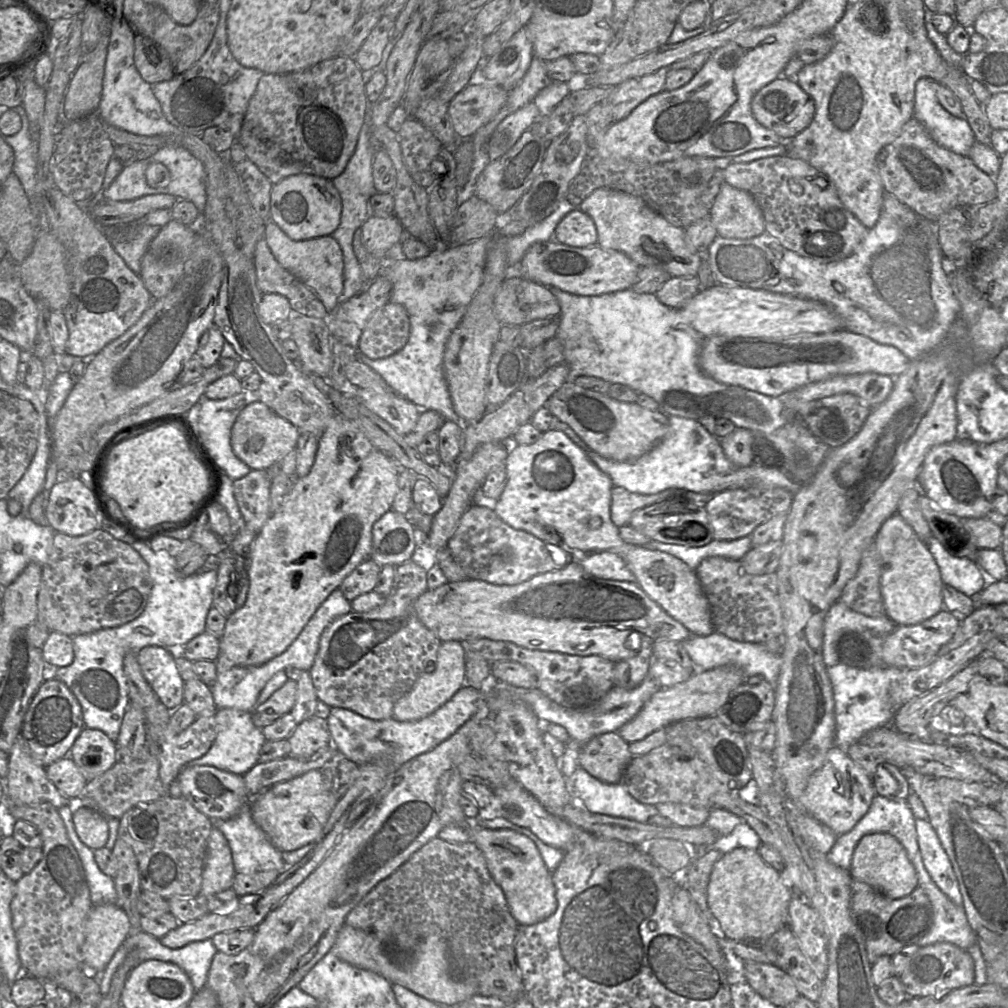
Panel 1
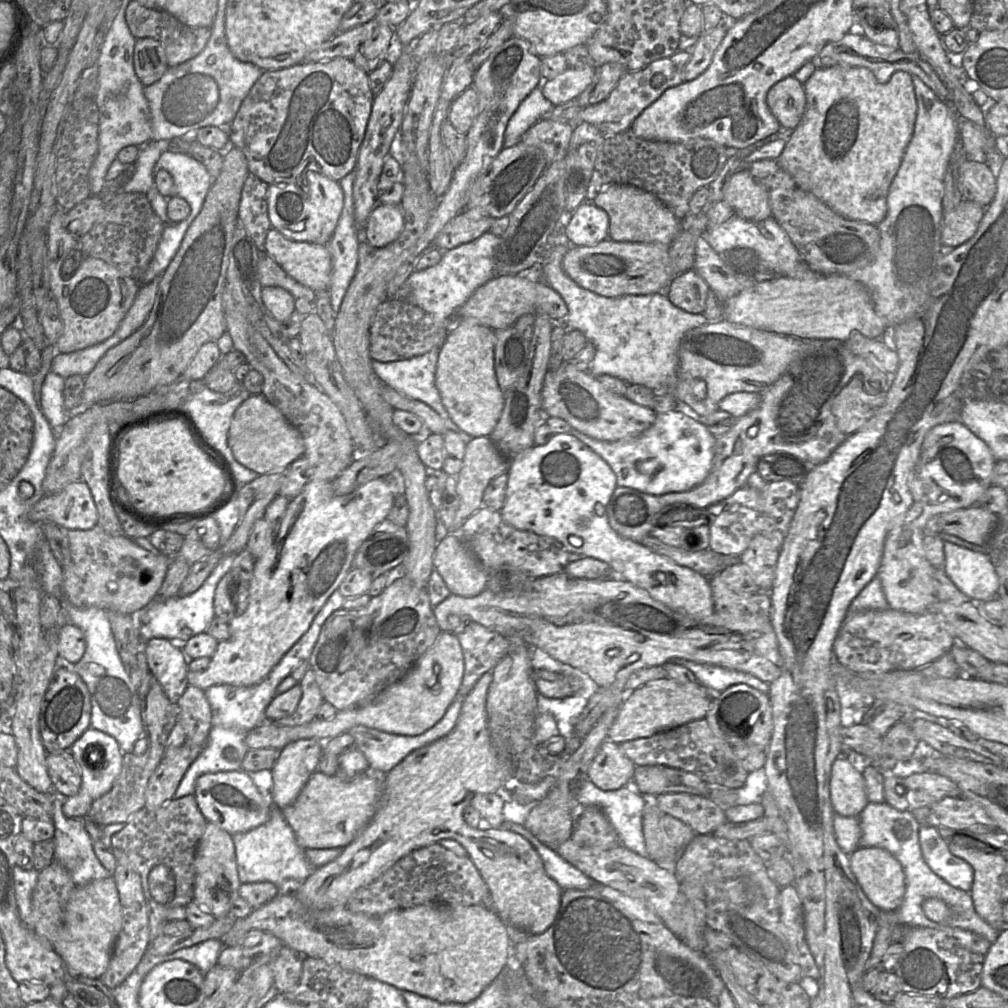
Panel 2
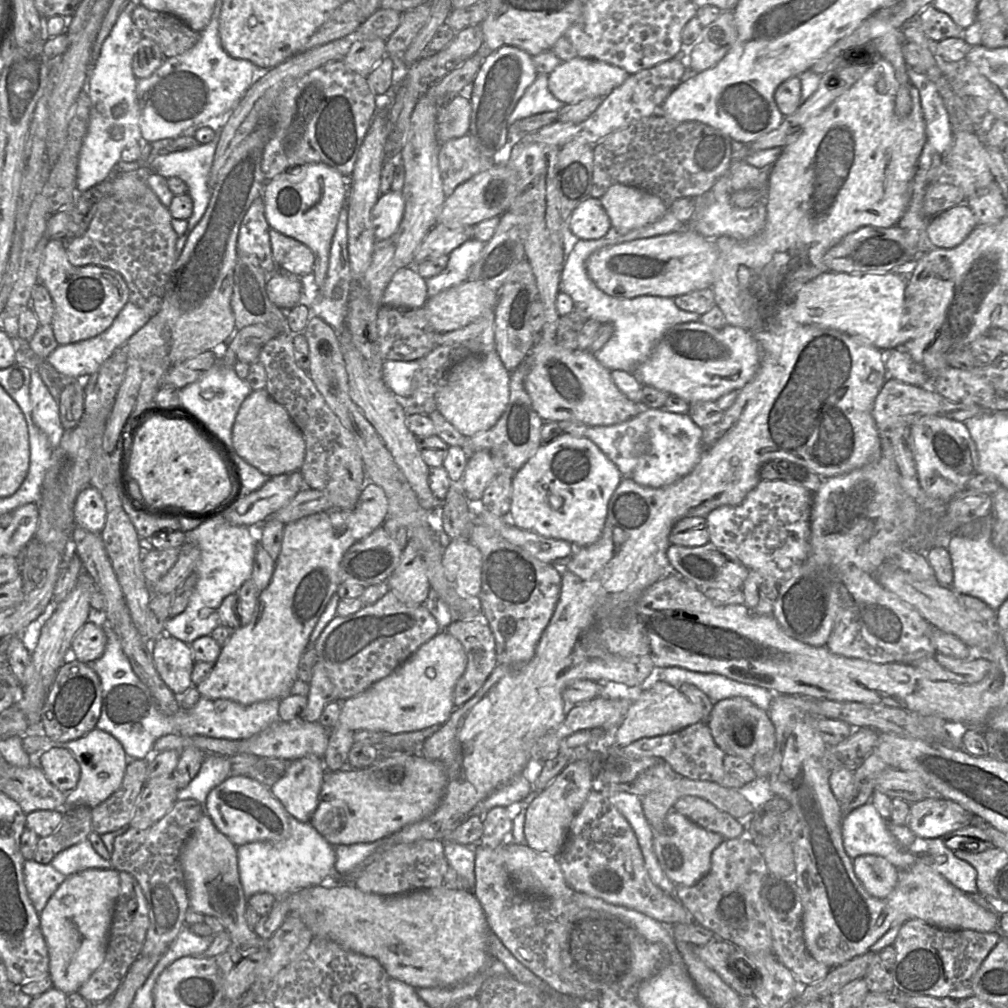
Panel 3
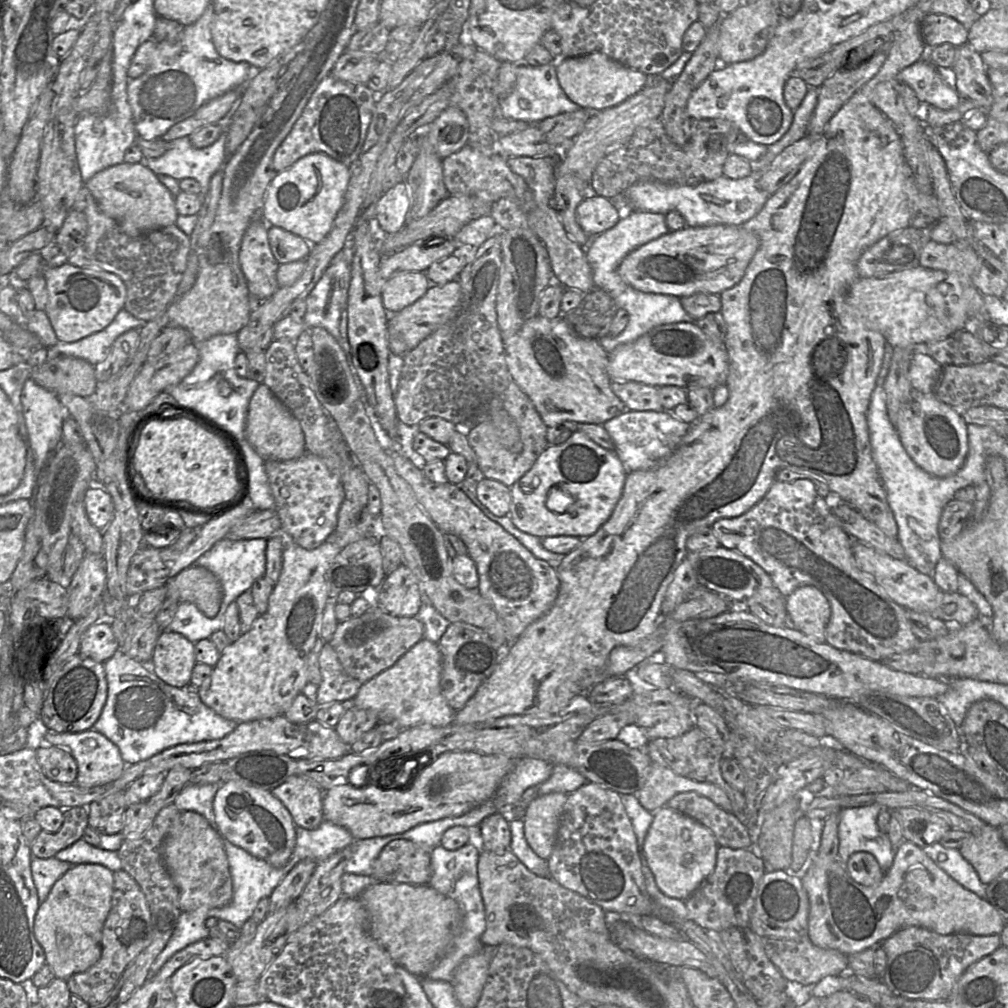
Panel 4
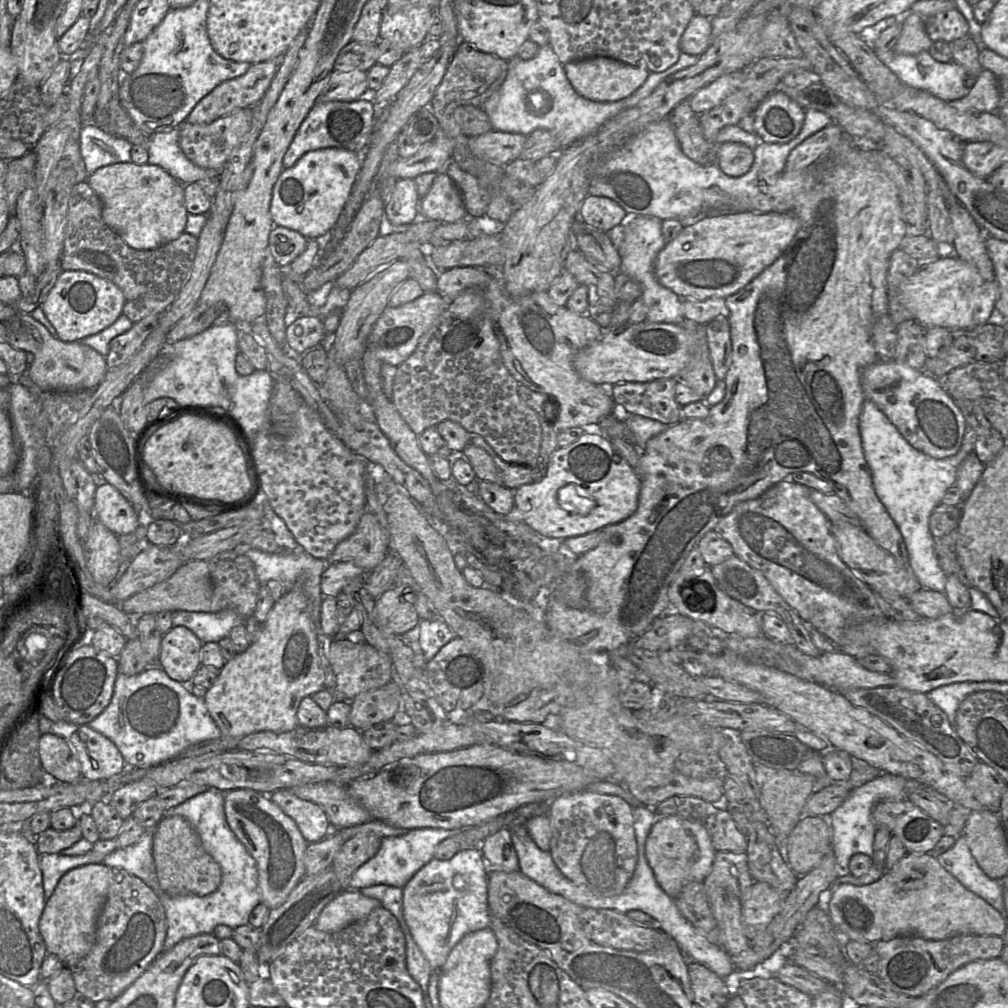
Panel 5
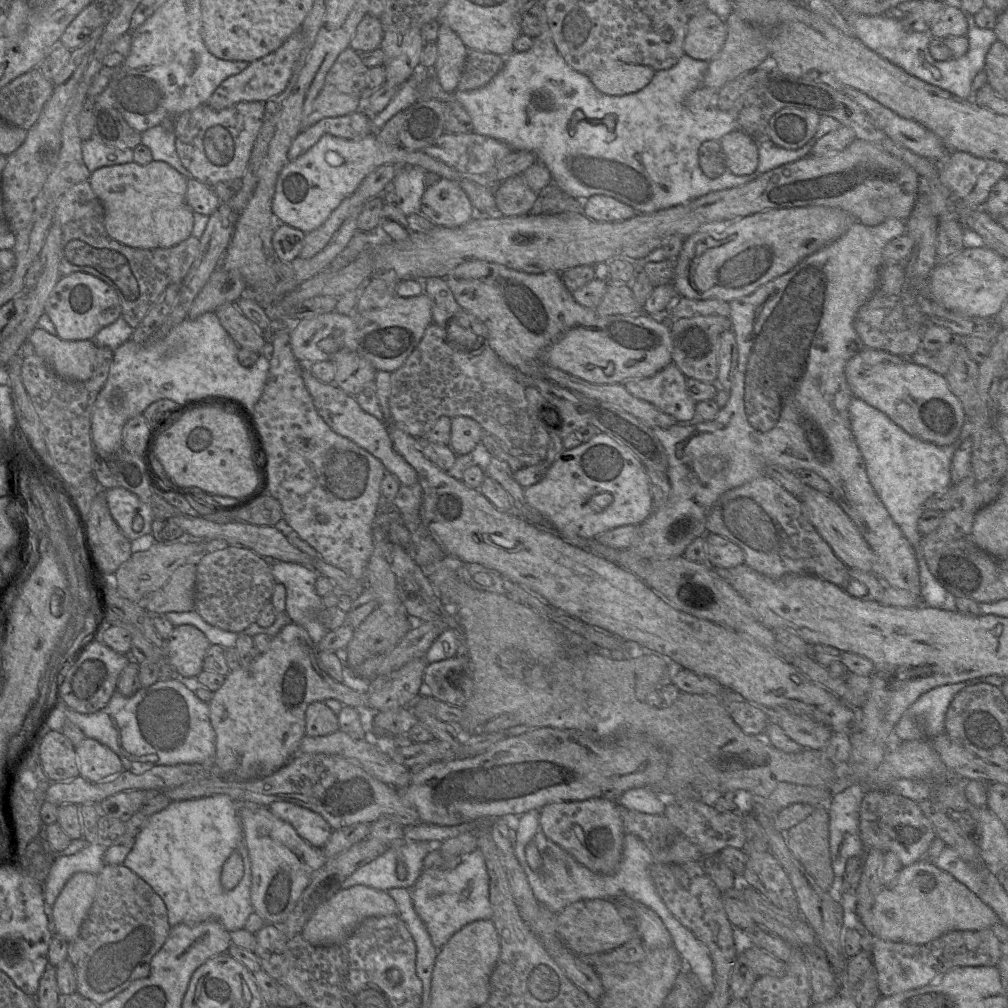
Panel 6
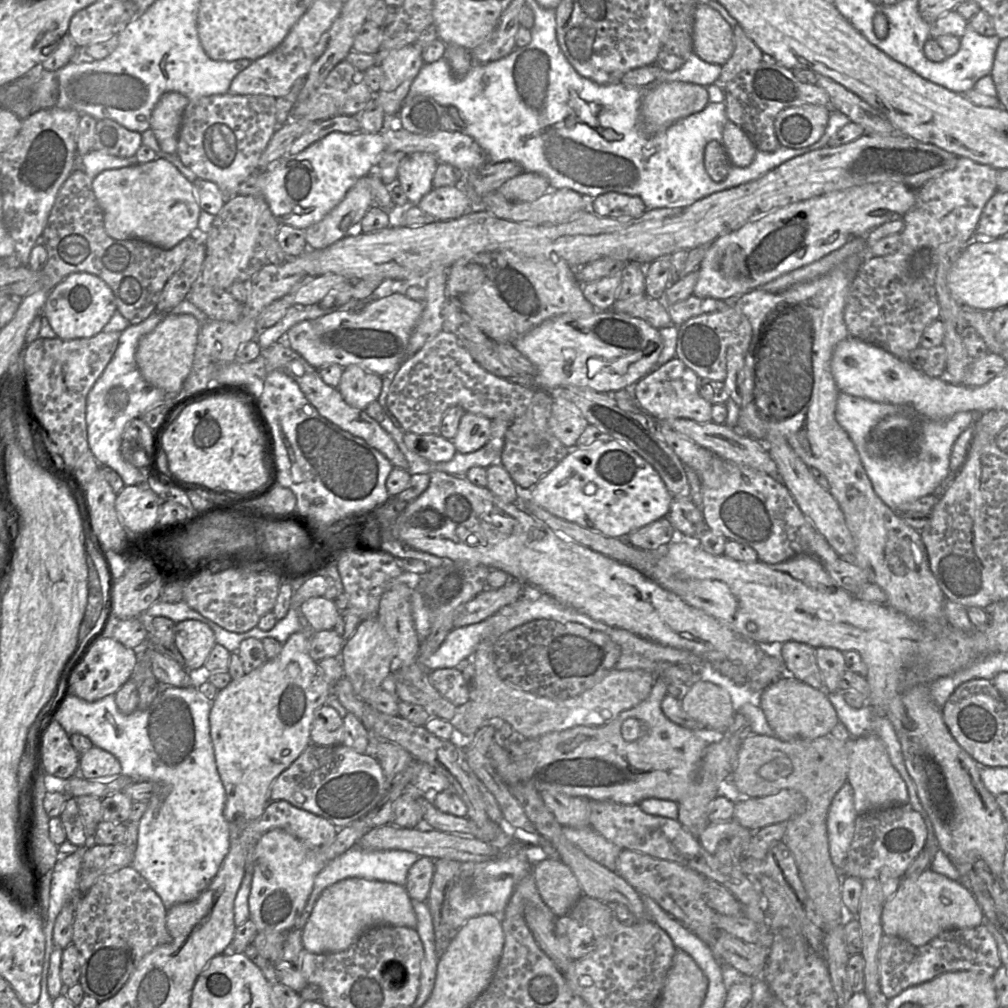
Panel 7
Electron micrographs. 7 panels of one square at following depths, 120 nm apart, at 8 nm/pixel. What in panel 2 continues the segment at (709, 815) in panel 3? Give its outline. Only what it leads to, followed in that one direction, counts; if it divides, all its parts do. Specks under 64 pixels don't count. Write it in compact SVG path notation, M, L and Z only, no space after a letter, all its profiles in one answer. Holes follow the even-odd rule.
M677 792L663 793L652 798L662 814L670 814L681 820L697 834L712 834L727 822L724 810L705 796Z

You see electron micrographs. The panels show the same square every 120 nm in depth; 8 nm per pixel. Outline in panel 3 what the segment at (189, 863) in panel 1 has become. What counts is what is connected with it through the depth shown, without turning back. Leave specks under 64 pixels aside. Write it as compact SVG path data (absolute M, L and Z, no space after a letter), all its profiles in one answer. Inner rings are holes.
M178 800L165 816L149 828L129 826L125 833L114 839L110 859L112 867L130 873L138 881L147 901L149 927L141 956L162 956L185 924L189 898L180 852L204 814L204 807L198 801Z

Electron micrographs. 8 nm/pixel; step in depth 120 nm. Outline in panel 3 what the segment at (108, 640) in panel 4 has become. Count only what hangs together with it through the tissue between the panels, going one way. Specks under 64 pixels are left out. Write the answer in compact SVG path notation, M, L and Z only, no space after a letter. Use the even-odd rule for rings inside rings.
M87 620L71 641L70 656L83 663L92 663L103 655L106 643L104 630Z

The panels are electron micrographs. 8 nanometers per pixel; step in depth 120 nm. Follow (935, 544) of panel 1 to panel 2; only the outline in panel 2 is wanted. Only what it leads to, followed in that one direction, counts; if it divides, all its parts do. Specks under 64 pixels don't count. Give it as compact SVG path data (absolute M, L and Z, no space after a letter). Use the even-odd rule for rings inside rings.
M944 541L943 571L954 585L973 602L995 599L999 580L990 556Z

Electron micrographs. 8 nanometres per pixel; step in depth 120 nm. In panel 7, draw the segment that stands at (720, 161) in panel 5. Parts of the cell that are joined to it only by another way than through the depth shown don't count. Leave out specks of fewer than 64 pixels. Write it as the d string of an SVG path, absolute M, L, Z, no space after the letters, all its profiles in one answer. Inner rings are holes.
M729 120L723 128L722 145L731 165L740 168L749 166L757 152L749 135Z

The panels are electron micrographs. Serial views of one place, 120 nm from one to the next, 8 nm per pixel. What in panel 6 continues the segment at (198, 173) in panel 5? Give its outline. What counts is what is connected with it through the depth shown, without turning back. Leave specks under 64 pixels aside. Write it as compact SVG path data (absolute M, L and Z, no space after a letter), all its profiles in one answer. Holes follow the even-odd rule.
M161 124L144 131L141 133L141 144L149 148L153 161L166 162L180 174L191 178L176 151L174 124Z

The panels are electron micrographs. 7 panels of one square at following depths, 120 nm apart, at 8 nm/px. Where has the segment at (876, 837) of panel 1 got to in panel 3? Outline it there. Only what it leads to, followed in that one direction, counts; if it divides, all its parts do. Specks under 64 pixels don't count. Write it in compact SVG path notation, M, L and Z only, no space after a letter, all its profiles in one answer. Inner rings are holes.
M859 855L853 859L856 877L867 892L878 899L887 897L895 888L899 870L878 855Z

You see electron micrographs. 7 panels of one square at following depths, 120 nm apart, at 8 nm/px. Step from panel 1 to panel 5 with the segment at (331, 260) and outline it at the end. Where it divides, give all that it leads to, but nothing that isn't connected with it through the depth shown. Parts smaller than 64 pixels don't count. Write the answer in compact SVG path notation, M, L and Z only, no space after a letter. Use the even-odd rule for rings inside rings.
M274 226L269 234L269 250L280 267L289 265L307 248L308 239L295 230Z

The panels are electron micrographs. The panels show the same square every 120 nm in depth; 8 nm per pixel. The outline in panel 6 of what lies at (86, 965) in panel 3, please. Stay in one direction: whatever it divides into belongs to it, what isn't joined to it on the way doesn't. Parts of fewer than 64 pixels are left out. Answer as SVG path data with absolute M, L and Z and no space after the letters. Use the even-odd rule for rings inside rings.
M79 872L65 884L51 911L52 931L68 943L78 935L92 907L97 875Z

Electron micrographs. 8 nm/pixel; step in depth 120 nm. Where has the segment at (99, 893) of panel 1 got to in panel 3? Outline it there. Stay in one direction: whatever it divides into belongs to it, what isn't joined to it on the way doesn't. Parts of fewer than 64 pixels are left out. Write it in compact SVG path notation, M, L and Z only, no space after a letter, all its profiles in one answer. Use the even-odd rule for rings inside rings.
M88 838L59 852L50 864L67 877L92 868L113 868L110 860L102 858L94 850Z

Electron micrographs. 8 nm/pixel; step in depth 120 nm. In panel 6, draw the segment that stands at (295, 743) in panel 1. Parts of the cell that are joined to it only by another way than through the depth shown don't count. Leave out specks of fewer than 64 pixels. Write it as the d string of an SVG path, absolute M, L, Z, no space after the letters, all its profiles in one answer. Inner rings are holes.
M275 801L268 809L293 826L297 834L312 846L322 848L333 831L320 814L291 802Z

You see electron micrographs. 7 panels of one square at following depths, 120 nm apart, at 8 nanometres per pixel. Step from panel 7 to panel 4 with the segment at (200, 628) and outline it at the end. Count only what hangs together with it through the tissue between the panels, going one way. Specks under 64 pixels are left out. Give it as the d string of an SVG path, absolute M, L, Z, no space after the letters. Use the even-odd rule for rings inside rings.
M162 631L152 655L152 670L166 684L184 688L196 664L195 643L182 634Z

